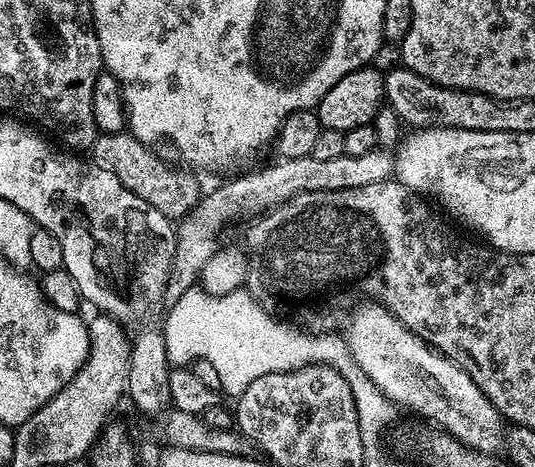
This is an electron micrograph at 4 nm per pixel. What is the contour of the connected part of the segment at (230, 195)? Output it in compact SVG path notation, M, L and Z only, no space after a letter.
M380 149L363 153L360 157L344 155L324 161L314 155L278 158L277 163L270 167L261 167L250 175L241 175L214 191L206 190L201 200L186 213L176 228L177 244L173 254L173 268L169 270L169 284L165 286L164 302L171 305L198 282L201 270L219 248L217 238L220 237L225 223L237 223L240 219L256 217L299 193L359 189L363 185L386 182L394 174L394 160L388 150Z

